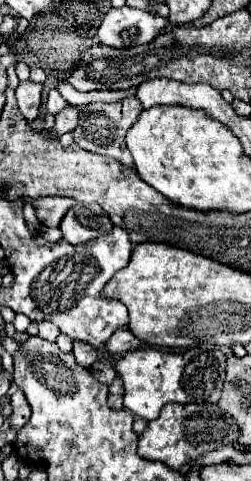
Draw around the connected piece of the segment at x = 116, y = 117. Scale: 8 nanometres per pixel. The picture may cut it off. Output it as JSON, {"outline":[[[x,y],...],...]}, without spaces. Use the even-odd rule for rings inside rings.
{"outline":[[[129,97],[129,99],[123,99],[119,103],[91,103],[85,109],[83,121],[79,121],[77,129],[73,131],[75,143],[85,151],[107,155],[107,157],[117,159],[121,165],[133,167],[131,153],[129,153],[129,149],[125,145],[125,133],[139,119],[141,111],[143,111],[143,105],[141,105],[141,101],[137,97]]]}

